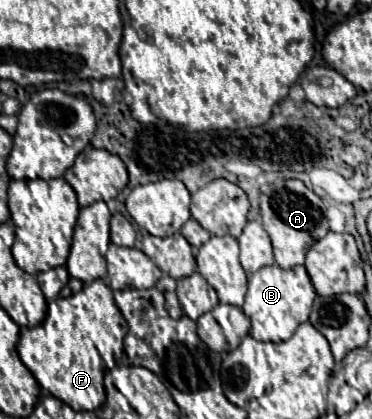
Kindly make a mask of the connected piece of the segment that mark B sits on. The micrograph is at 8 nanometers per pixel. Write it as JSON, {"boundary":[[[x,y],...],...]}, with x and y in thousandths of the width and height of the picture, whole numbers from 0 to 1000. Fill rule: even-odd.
{"boundary":[[[710,635],[667,659],[667,697],[656,716],[656,749],[677,764],[672,802],[699,816],[758,816],[774,811],[806,773],[828,764],[849,692],[817,635],[790,635],[785,644],[753,644],[753,635]]]}

